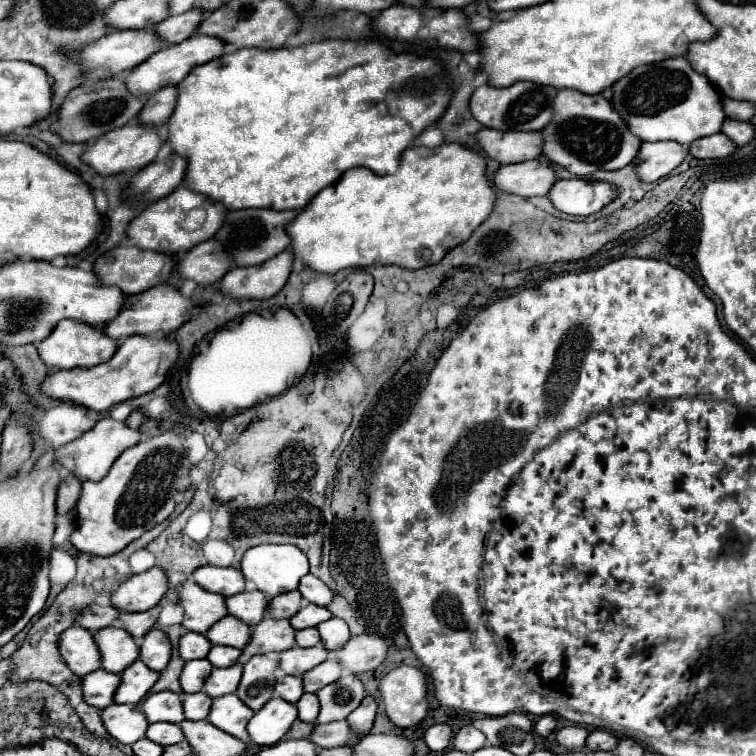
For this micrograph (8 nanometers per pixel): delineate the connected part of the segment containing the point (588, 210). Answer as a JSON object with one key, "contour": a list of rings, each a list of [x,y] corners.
{"contour":[[[584,178],[558,180],[548,194],[552,204],[560,212],[572,216],[596,214],[606,204],[610,204],[614,196],[616,196],[614,184],[606,184],[600,180],[584,180]]]}

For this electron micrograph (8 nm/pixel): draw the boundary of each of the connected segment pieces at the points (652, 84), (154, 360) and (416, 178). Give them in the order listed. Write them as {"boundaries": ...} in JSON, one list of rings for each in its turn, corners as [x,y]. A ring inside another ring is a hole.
{"boundaries":[[[[682,56],[652,66],[640,66],[618,80],[612,90],[616,92],[612,104],[628,122],[630,130],[644,142],[674,140],[688,146],[698,138],[718,134],[722,130],[722,120],[726,120],[718,90],[706,76],[694,72],[690,62]]],[[[128,336],[120,342],[116,354],[98,366],[90,368],[72,368],[72,370],[58,370],[50,374],[42,390],[56,400],[70,400],[74,404],[86,406],[96,412],[104,412],[110,406],[154,392],[168,376],[168,372],[178,364],[180,348],[174,340],[162,336]]],[[[440,144],[436,148],[412,146],[398,164],[396,174],[378,176],[368,168],[350,168],[340,180],[326,186],[286,228],[296,258],[308,262],[316,272],[336,274],[344,268],[366,268],[372,264],[396,264],[408,270],[438,264],[444,254],[470,238],[470,234],[494,210],[496,194],[486,178],[486,158],[462,144]]]]}

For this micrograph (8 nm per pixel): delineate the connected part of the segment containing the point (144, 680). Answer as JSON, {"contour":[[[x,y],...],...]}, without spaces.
{"contour":[[[136,660],[132,666],[128,666],[122,672],[122,682],[120,682],[118,690],[116,690],[114,700],[118,704],[136,706],[150,692],[150,688],[158,680],[158,676],[160,676],[158,672],[150,670],[144,662]]]}

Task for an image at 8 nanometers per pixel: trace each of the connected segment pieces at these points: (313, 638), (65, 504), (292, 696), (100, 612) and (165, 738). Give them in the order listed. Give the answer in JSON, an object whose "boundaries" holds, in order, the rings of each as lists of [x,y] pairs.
{"boundaries":[[[[304,628],[296,632],[296,644],[320,644],[320,636],[316,628]]],[[[68,474],[58,488],[58,496],[56,496],[58,514],[66,514],[74,510],[74,504],[78,504],[80,492],[82,492],[82,480],[78,480],[74,474]]],[[[282,676],[276,682],[276,692],[280,698],[296,704],[300,700],[300,696],[304,694],[304,686],[302,686],[302,678],[298,676]]],[[[92,604],[88,606],[86,610],[82,610],[80,618],[78,618],[78,624],[86,630],[92,630],[92,632],[98,632],[106,626],[112,626],[120,616],[120,610],[114,608],[112,604],[108,606],[98,606],[98,604]]],[[[154,722],[148,726],[146,738],[154,740],[160,746],[170,746],[176,742],[184,740],[184,732],[180,728],[180,724],[172,724],[172,722]]]]}

